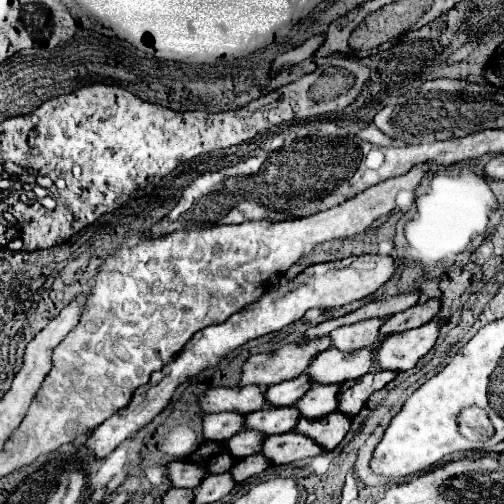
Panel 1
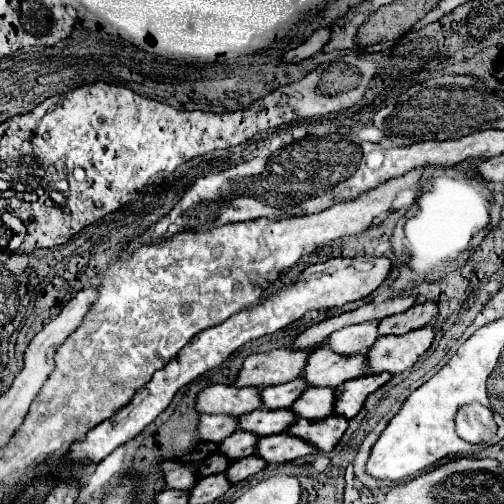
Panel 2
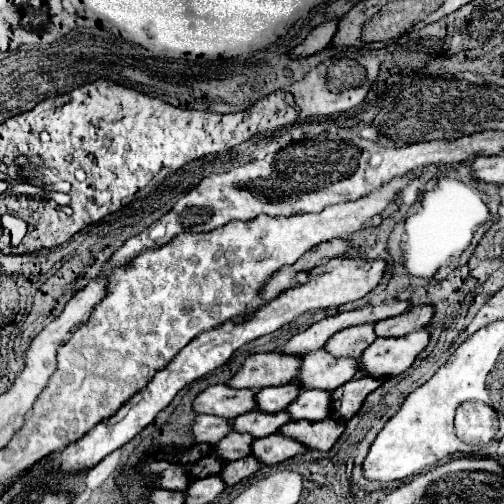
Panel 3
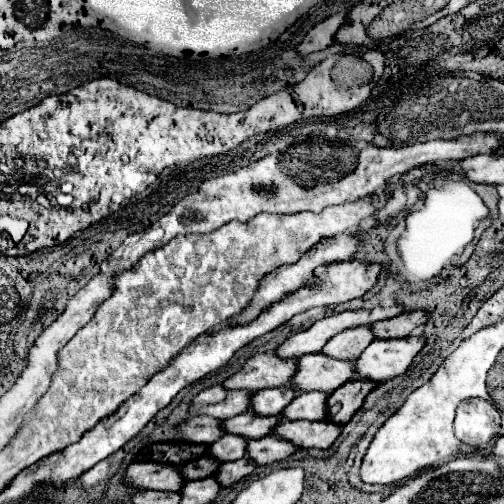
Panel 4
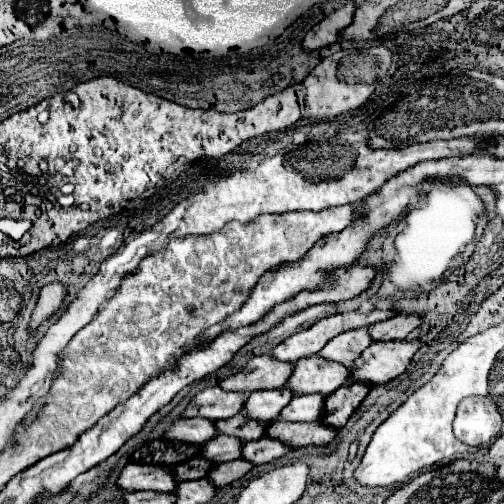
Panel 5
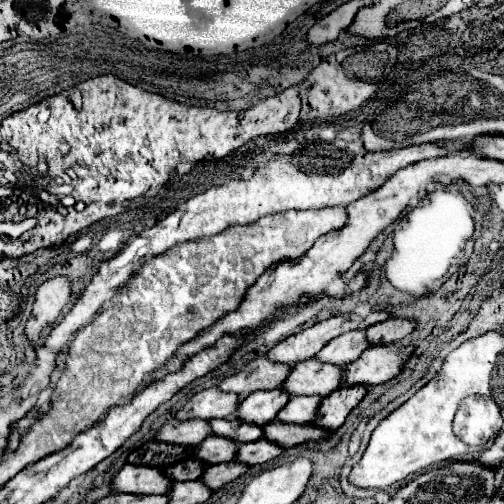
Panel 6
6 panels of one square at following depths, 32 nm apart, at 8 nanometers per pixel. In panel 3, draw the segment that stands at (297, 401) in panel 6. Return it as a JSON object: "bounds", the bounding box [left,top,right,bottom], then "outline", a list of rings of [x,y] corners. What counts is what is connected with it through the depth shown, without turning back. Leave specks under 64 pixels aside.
{"bounds":[286,390,330,420],"outline":[[[302,390],[298,398],[286,408],[292,420],[324,420],[330,416],[330,392]]]}

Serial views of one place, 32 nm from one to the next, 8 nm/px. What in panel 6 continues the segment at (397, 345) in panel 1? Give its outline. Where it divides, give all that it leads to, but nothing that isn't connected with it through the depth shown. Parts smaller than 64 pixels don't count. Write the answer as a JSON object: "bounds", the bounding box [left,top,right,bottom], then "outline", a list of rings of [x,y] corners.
{"bounds":[344,346,414,386],"outline":[[[370,346],[358,360],[344,366],[344,384],[346,386],[376,386],[392,380],[412,354],[414,346],[394,348],[394,346]]]}

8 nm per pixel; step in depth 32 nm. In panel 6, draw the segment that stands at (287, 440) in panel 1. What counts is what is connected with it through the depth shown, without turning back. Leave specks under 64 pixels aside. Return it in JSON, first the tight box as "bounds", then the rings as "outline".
{"bounds":[234,438,282,466],"outline":[[[262,438],[262,440],[250,442],[250,444],[240,444],[234,460],[248,464],[248,466],[254,466],[254,464],[264,464],[264,462],[268,462],[280,454],[282,454],[282,448],[278,444]]]}

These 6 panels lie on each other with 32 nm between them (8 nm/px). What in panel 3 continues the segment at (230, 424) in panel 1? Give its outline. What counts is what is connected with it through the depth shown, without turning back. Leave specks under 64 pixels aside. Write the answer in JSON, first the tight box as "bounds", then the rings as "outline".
{"bounds":[190,416,228,444],"outline":[[[196,416],[190,428],[190,434],[196,442],[206,442],[206,444],[216,444],[224,434],[228,434],[228,420],[218,418],[218,416]]]}

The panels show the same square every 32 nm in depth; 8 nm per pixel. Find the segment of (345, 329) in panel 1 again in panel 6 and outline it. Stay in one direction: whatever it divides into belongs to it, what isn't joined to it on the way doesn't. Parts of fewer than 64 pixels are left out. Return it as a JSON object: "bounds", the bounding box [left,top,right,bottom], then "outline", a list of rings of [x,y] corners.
{"bounds":[314,330,368,366],"outline":[[[354,330],[354,332],[342,334],[342,336],[330,340],[322,348],[322,352],[318,352],[314,356],[314,360],[344,366],[350,360],[356,360],[366,348],[368,348],[368,342],[366,342],[366,336],[364,336],[364,330]]]}

